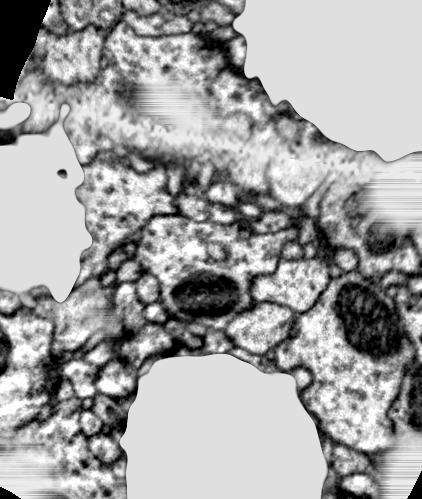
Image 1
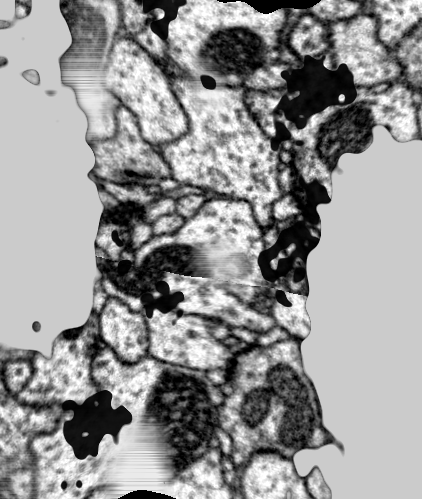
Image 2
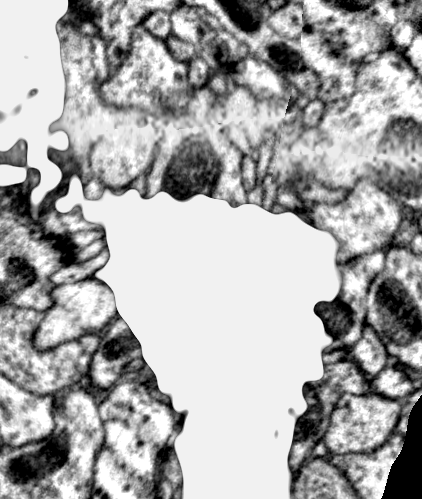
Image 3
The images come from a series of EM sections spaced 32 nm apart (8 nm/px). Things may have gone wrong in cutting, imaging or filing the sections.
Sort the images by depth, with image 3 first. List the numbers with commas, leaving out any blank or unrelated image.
3, 2, 1

